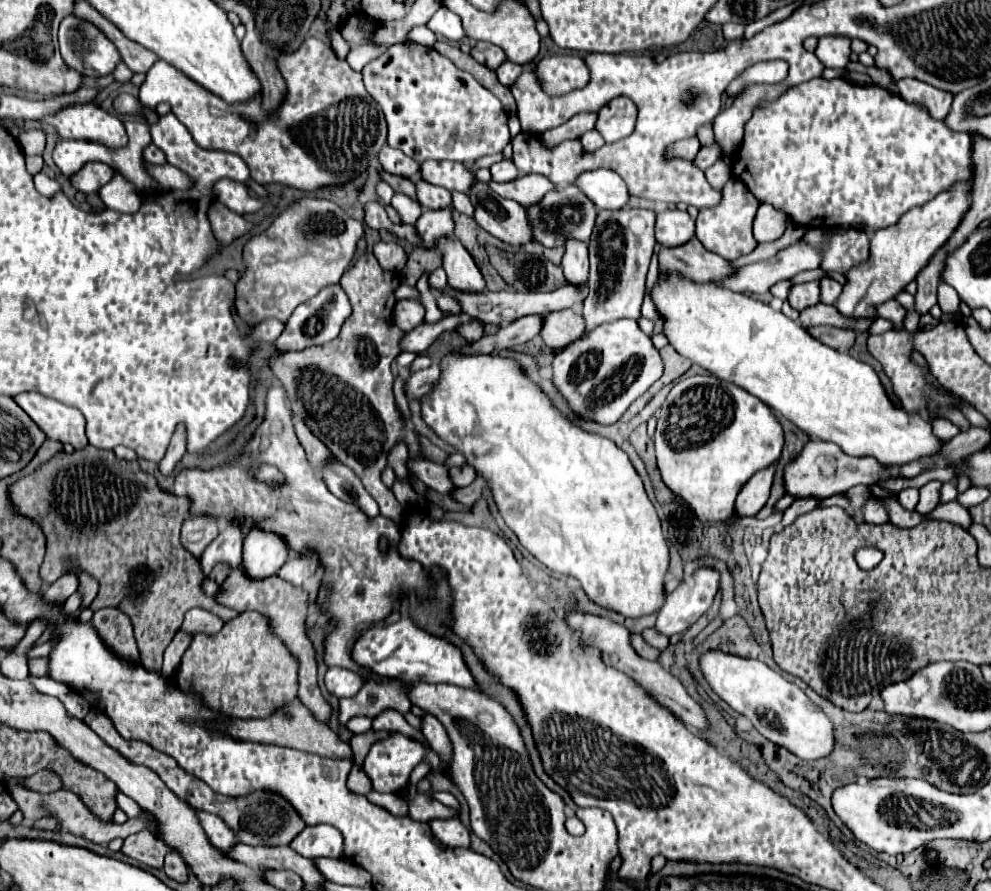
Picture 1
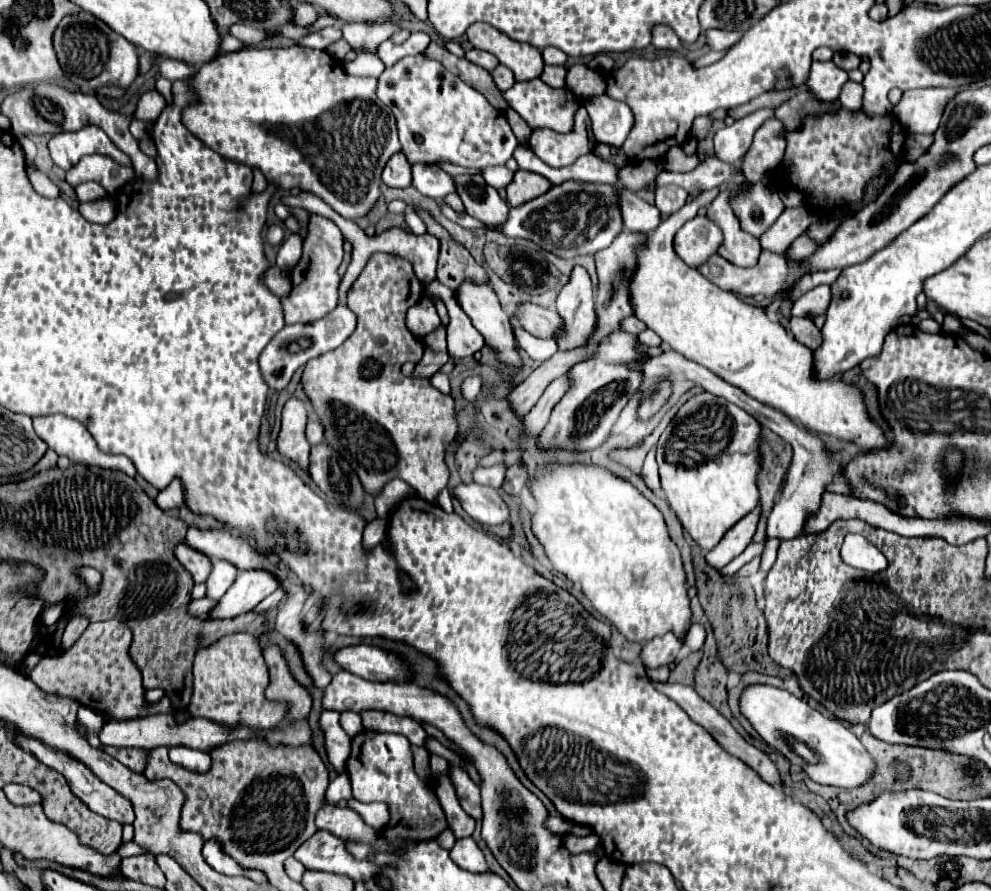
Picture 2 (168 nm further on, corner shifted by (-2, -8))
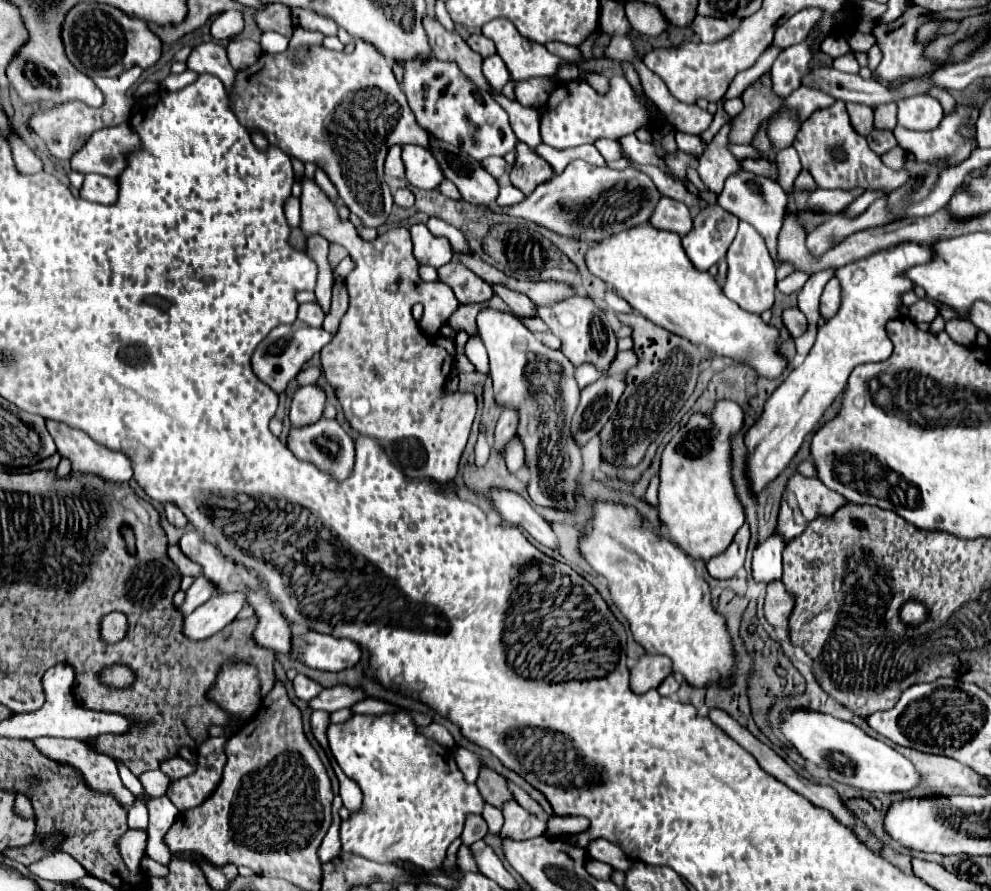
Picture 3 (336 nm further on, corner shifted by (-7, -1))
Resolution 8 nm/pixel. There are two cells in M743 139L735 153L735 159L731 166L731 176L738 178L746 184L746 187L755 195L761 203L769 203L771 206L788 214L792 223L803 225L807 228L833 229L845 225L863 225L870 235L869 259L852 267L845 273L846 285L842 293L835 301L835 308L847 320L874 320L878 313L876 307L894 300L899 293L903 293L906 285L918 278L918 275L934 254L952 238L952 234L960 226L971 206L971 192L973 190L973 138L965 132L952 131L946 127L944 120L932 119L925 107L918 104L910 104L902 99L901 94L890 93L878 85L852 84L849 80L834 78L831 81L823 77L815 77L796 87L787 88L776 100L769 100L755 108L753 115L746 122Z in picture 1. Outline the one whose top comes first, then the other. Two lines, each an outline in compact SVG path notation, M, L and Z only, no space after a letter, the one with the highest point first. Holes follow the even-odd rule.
M815 77L796 87L787 88L778 99L769 100L755 108L751 119L746 122L743 137L730 169L731 176L743 181L759 202L771 204L783 211L783 214L788 214L792 223L807 228L822 228L823 230L845 225L863 225L866 232L870 234L895 225L906 211L929 203L941 191L949 190L954 183L973 178L973 138L971 135L952 131L946 127L944 120L932 119L925 107L908 103L902 99L901 94L890 93L889 90L878 85L852 84L849 80L842 78L834 78L830 81L823 77Z
M973 178L956 182L949 190L938 193L929 203L906 211L895 225L870 233L869 259L845 273L846 285L835 301L838 313L847 320L877 318L876 307L903 293L906 285L918 278L934 254L952 238L970 209L972 190Z

